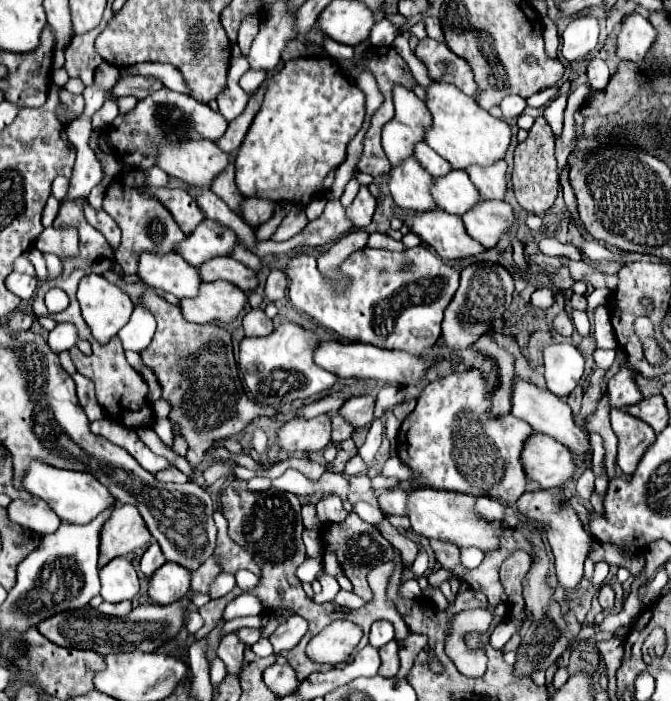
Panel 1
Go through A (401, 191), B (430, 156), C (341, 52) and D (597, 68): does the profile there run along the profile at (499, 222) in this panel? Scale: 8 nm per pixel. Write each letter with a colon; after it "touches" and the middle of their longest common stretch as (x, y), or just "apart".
A: apart
B: apart
C: apart
D: apart

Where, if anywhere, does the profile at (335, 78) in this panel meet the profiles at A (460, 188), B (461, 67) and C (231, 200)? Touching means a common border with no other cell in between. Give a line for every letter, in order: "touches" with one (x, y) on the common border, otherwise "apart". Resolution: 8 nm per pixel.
A: apart
B: apart
C: touches (234, 176)

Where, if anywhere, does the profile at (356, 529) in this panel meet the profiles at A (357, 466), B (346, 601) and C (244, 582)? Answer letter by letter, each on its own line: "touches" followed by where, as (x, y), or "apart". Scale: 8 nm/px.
A: apart
B: touches (359, 595)
C: apart

